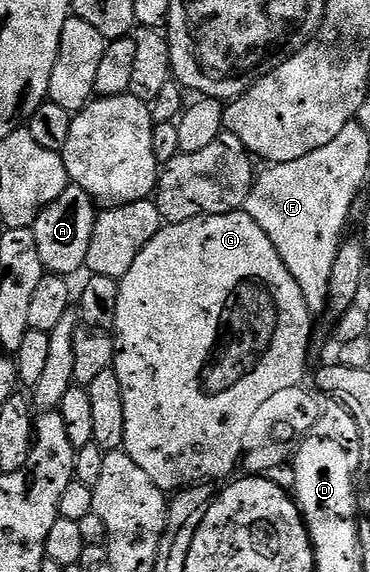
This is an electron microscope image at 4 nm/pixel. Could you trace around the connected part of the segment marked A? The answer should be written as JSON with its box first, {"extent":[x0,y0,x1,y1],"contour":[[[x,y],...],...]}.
{"extent":[35,185,97,277],"contour":[[[70,185],[36,219],[35,232],[38,241],[38,257],[42,257],[45,272],[72,277],[79,267],[86,264],[86,253],[90,249],[90,237],[94,233],[97,204],[83,189]]]}

